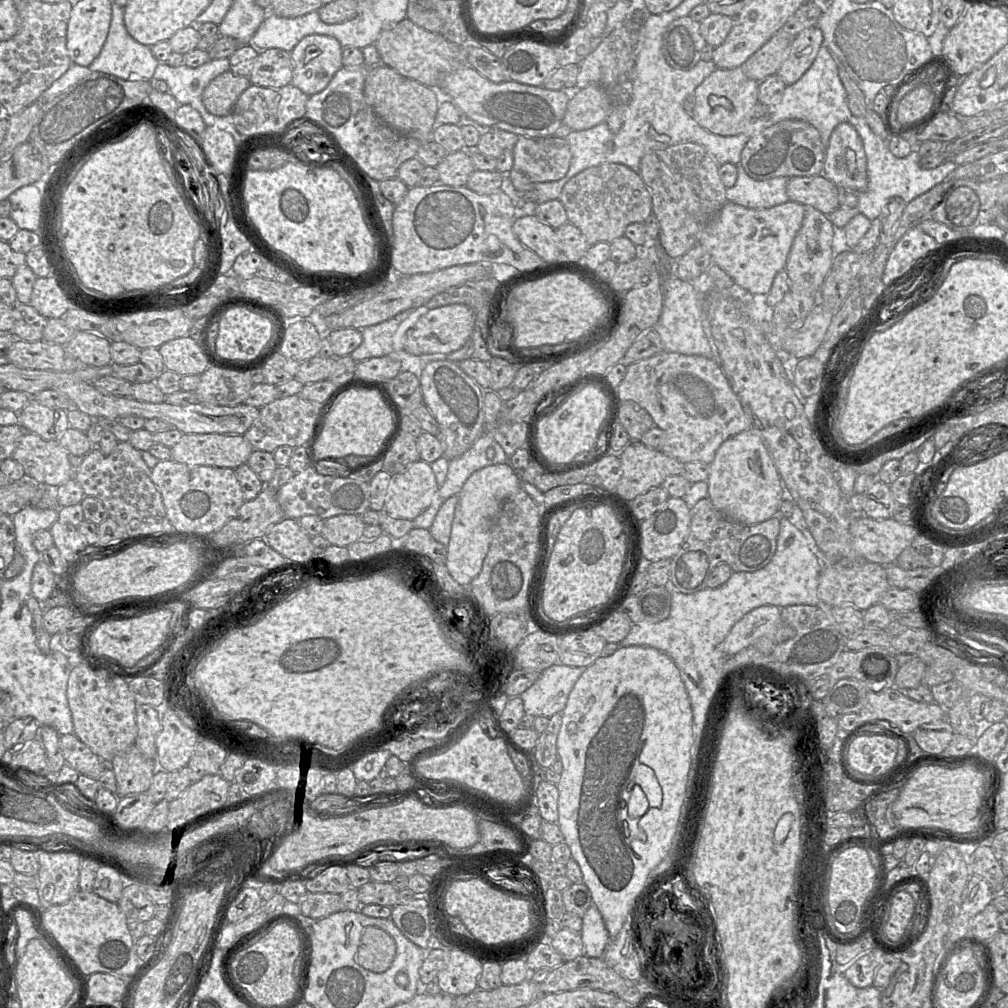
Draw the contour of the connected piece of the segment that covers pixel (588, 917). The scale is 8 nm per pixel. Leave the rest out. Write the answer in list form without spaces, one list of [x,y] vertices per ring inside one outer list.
[[[593,902],[582,916],[582,921],[580,935],[583,941],[584,955],[601,958],[609,943],[609,933],[601,913]]]

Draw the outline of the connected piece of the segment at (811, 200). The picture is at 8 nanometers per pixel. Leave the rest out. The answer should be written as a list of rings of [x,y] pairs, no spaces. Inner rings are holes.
[[[823,174],[792,177],[787,183],[786,191],[790,201],[812,207],[825,215],[840,207],[839,188]]]

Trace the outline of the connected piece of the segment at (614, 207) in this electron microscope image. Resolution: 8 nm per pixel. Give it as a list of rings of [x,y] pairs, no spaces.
[[[617,163],[601,164],[587,168],[573,176],[564,185],[559,200],[565,208],[568,222],[577,227],[585,236],[589,246],[598,242],[610,244],[624,236],[625,229],[632,223],[644,223],[652,214],[652,198],[639,173]]]

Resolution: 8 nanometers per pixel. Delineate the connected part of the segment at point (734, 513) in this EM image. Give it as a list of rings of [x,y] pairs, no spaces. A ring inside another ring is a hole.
[[[751,428],[726,439],[709,464],[708,499],[729,519],[754,525],[777,515],[782,503],[779,473],[762,438]]]

